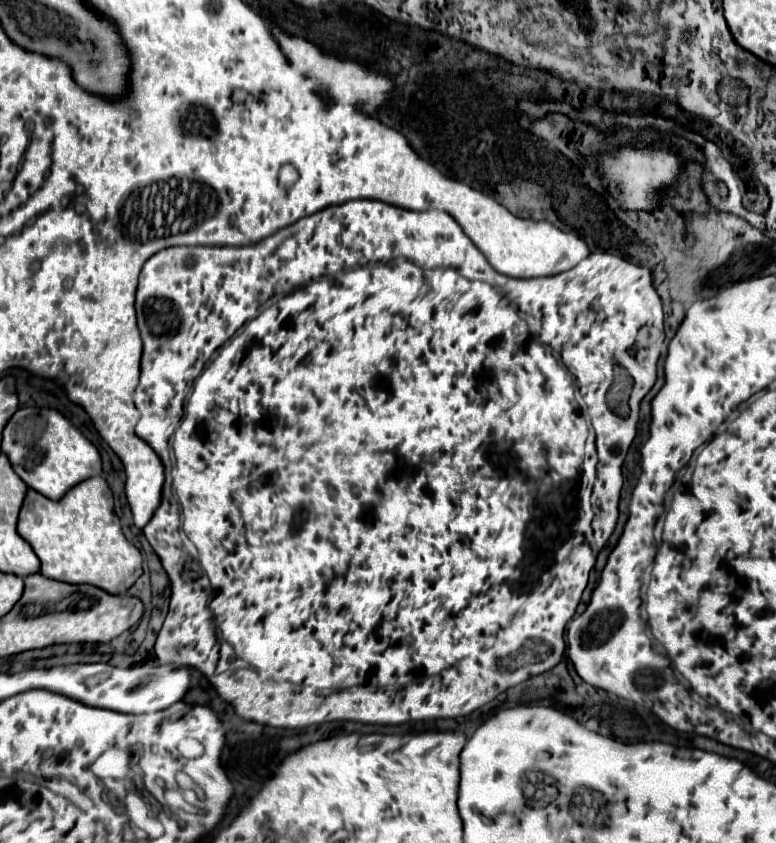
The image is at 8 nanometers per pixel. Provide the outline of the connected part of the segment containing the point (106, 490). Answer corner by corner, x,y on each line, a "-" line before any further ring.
90,477
72,487
60,501
52,501
38,491
30,489
18,519
18,533
32,545
42,567
40,573
64,583
90,583
112,595
126,593
142,575
142,555
124,537
120,519
114,515
114,497
104,477

